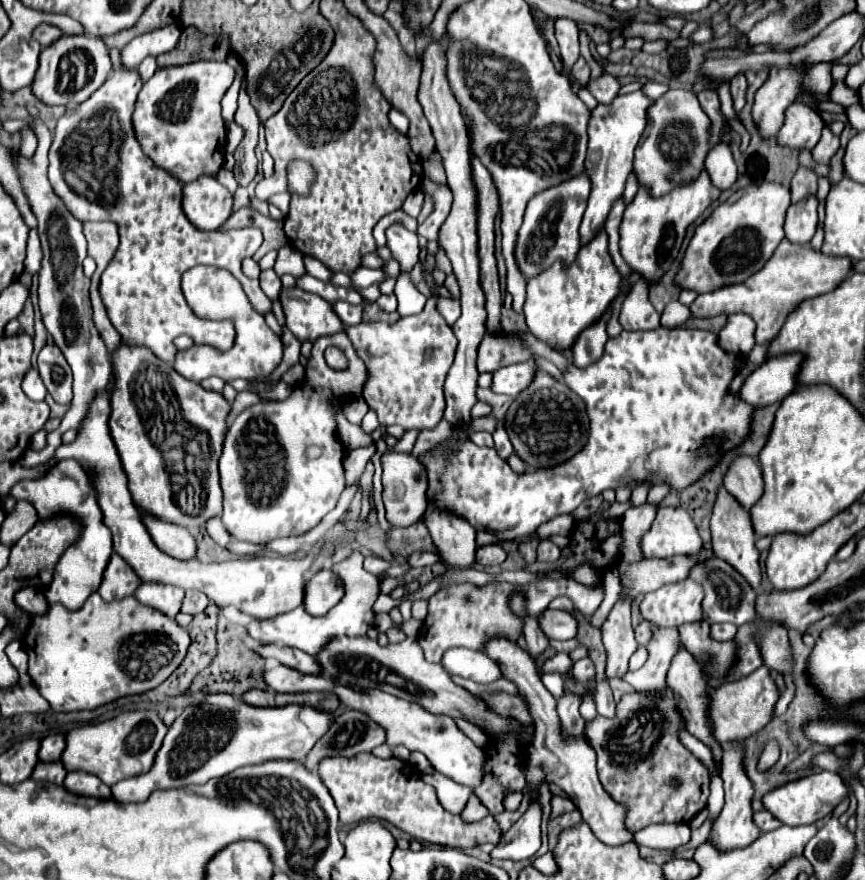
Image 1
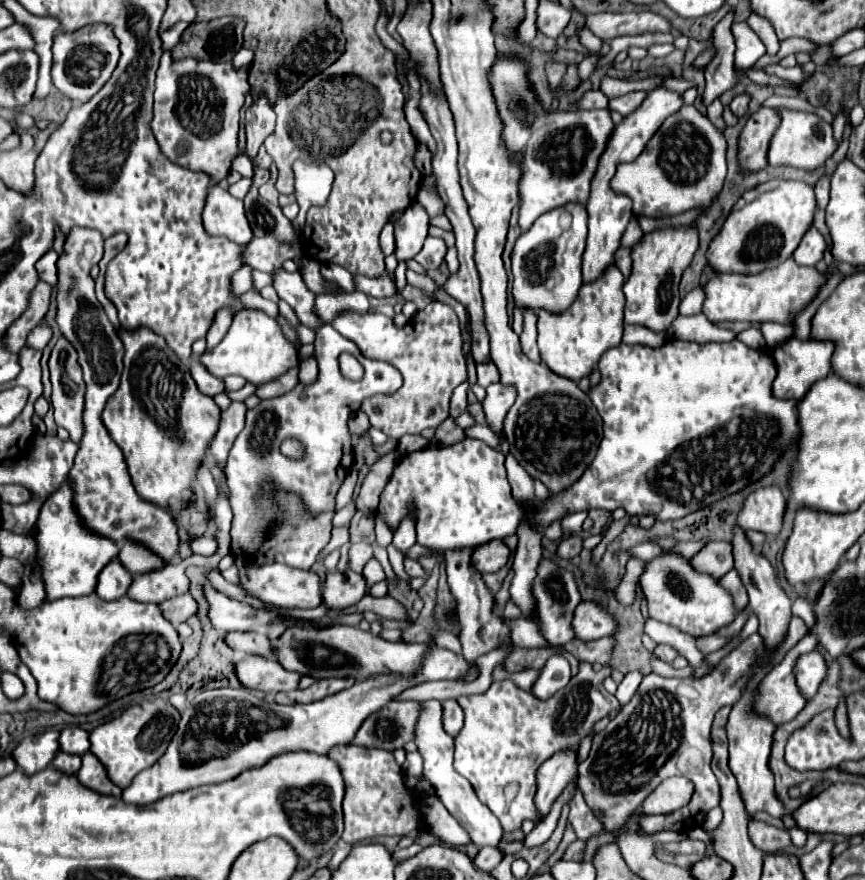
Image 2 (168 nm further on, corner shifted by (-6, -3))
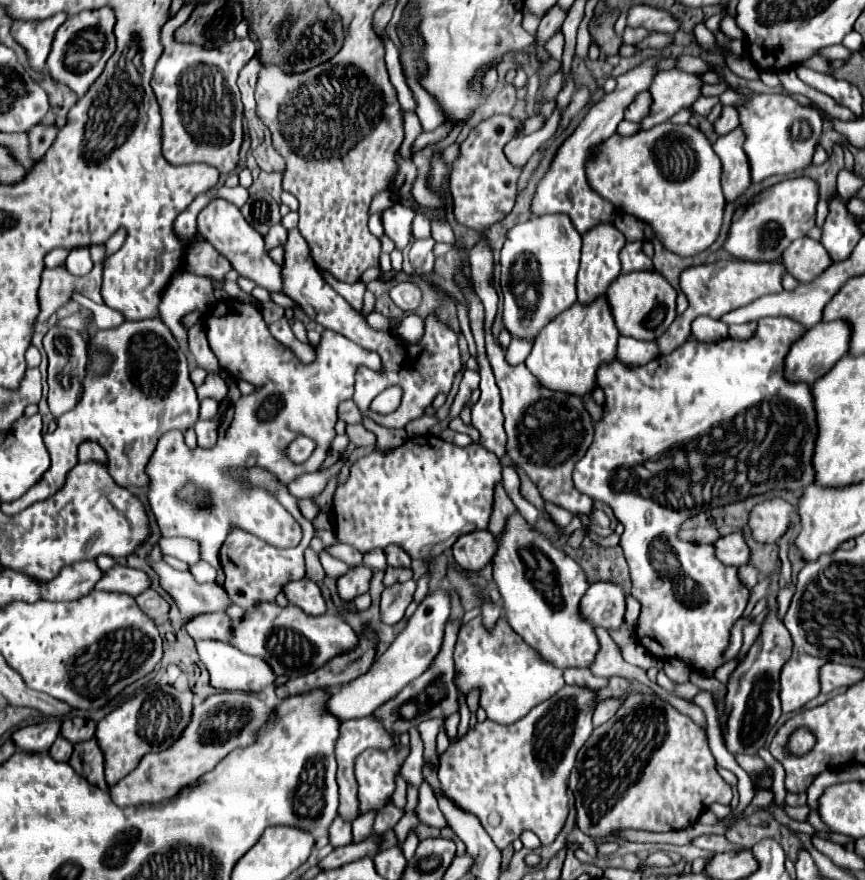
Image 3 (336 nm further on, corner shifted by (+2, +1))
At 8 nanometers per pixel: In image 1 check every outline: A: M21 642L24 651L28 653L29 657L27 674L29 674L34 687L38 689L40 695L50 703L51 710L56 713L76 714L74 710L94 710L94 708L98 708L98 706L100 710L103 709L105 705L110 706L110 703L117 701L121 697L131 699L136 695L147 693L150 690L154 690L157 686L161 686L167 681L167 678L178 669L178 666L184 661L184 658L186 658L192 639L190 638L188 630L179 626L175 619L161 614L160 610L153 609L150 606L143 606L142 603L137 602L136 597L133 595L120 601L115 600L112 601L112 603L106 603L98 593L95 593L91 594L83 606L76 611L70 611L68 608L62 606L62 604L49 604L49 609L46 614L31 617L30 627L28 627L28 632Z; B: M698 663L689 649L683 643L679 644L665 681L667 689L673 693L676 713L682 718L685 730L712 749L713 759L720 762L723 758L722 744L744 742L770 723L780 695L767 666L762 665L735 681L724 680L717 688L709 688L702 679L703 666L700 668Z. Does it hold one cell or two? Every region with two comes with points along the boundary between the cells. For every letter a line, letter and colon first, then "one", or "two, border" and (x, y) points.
A: one
B: two, border (709, 688), (705, 693), (706, 716), (710, 726), (710, 733), (720, 745)

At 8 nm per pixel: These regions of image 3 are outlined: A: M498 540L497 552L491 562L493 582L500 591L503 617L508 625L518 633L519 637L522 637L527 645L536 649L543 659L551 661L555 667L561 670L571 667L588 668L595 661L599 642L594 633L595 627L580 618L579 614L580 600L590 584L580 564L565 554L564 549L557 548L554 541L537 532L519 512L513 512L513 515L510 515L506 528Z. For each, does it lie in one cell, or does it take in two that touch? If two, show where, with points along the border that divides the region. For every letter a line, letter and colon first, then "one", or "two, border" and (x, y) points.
A: one

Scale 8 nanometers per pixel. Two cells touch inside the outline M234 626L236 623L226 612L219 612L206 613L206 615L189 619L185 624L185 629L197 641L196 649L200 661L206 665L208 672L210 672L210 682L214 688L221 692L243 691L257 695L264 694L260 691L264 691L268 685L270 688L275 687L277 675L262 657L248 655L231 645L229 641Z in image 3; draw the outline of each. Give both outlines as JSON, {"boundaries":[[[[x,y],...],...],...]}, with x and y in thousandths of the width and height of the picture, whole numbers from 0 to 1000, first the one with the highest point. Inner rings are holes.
{"boundaries":[[[[261,695],[238,697],[216,705],[214,715],[227,728],[246,727],[265,730],[273,708]]],[[[232,727],[227,730],[227,738],[231,751],[238,756],[243,764],[244,778],[251,784],[258,785],[281,785],[292,789],[305,789],[304,786],[310,778],[317,782],[319,765],[314,761],[312,755],[308,753],[303,747],[287,744],[277,738],[271,736],[266,730]]]]}

